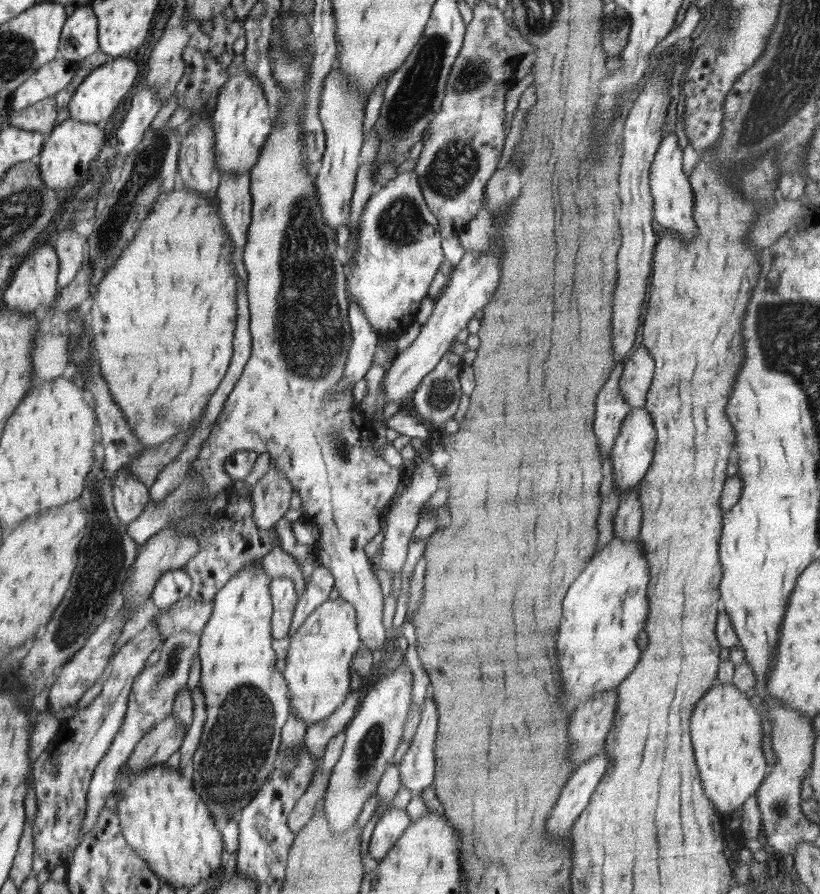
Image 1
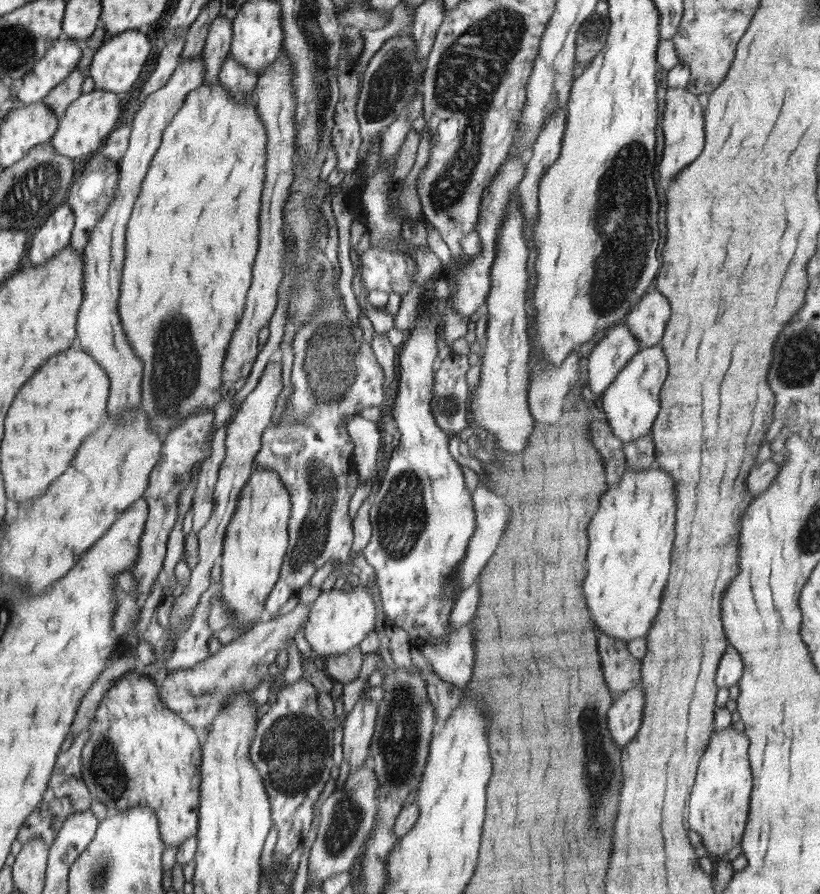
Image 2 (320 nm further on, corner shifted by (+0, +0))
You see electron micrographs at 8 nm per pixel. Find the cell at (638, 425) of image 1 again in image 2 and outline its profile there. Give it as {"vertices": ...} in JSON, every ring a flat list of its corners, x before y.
{"vertices":[[660,343,640,348,627,362,627,366,618,372,603,395,596,400,599,413,606,418,613,433,621,438,623,443,651,432,653,422,660,412,659,394,668,373,668,359]]}

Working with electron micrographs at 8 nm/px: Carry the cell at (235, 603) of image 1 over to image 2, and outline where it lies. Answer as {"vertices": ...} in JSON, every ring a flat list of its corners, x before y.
{"vertices":[[253,467,251,474,226,527,221,554,223,589,220,594,233,614,231,627,250,622,256,624,266,618,264,601,279,579,289,545,290,493,275,470]]}

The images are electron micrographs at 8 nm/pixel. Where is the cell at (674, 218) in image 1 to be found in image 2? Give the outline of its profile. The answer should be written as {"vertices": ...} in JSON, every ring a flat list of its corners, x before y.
{"vertices":[[668,87,662,130,665,134,665,149,658,169,660,180,668,186,680,170,694,162,705,143,705,109,702,100,686,88]]}

